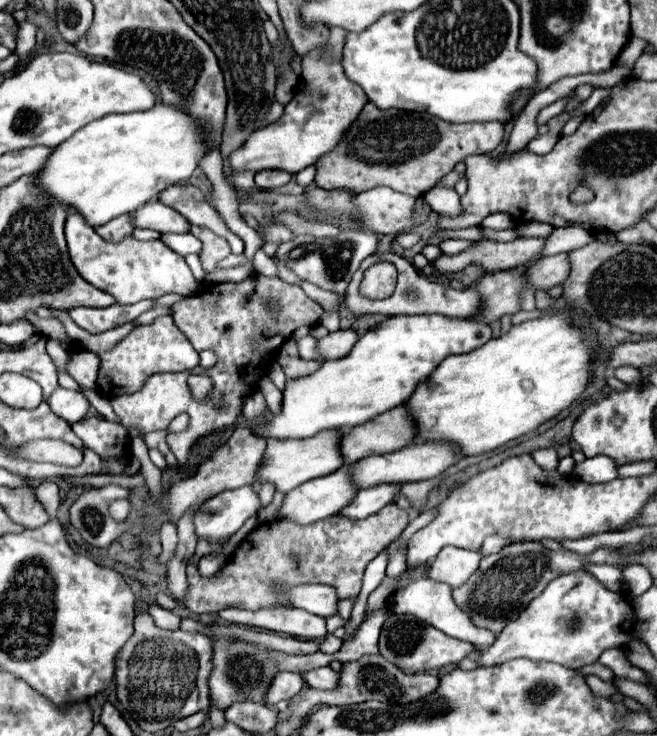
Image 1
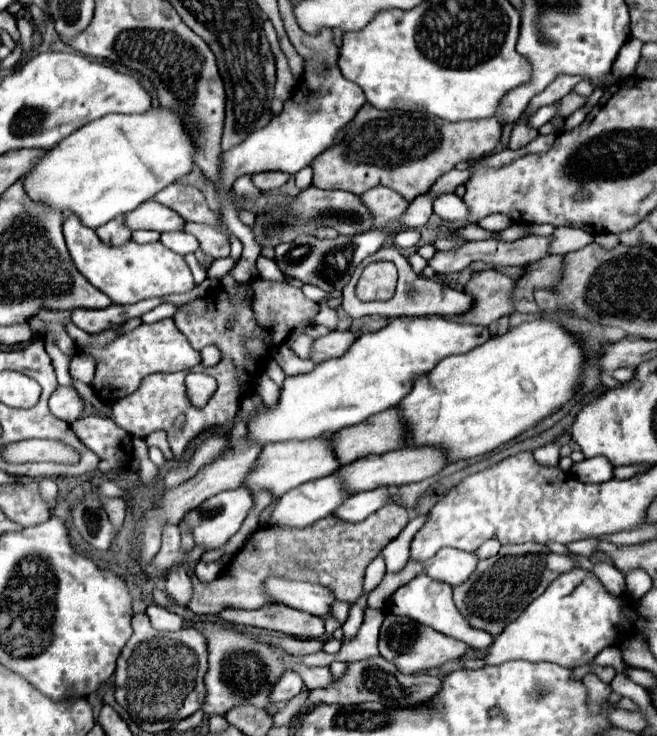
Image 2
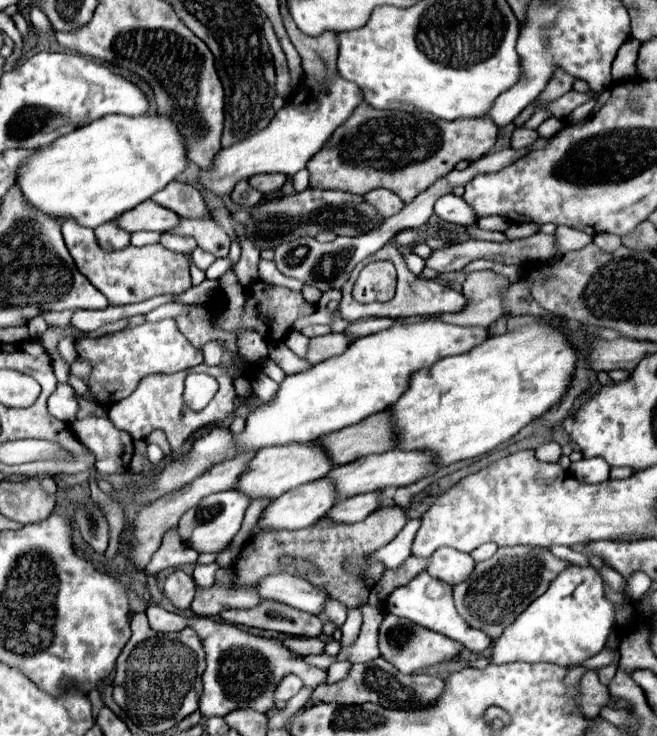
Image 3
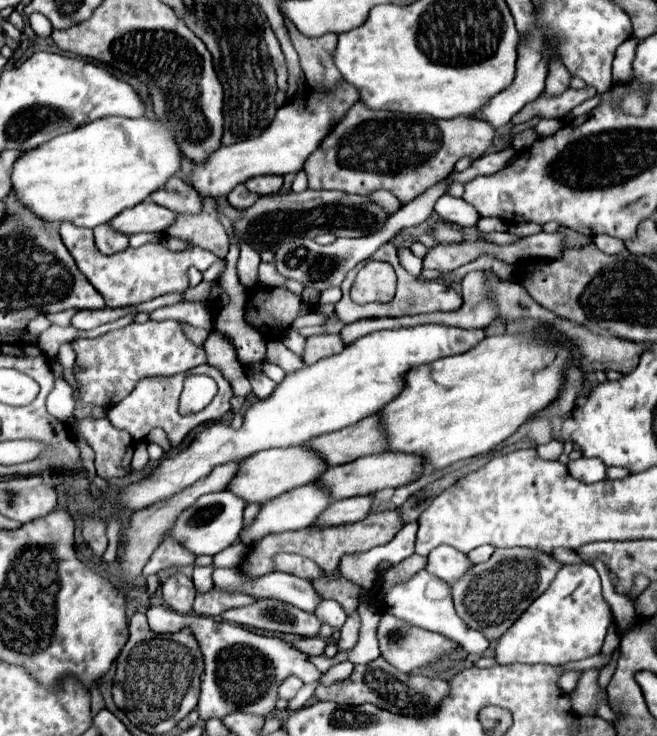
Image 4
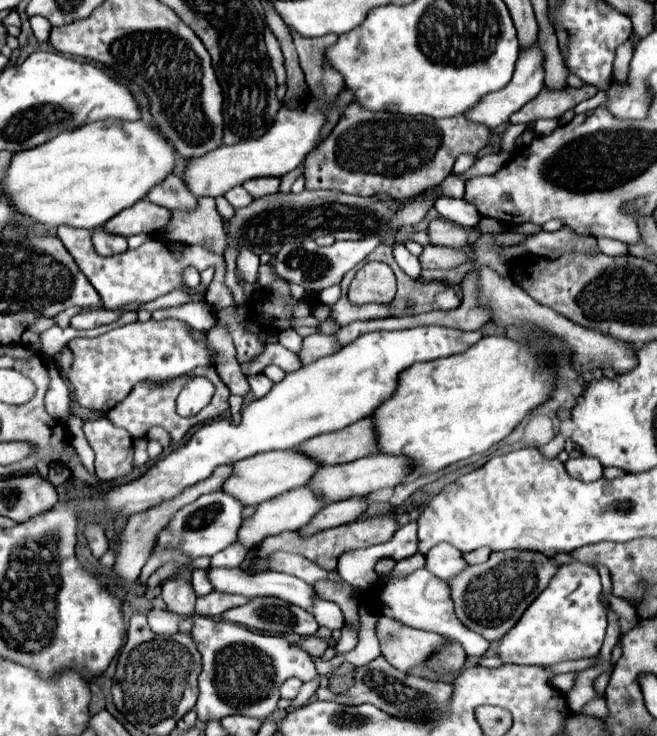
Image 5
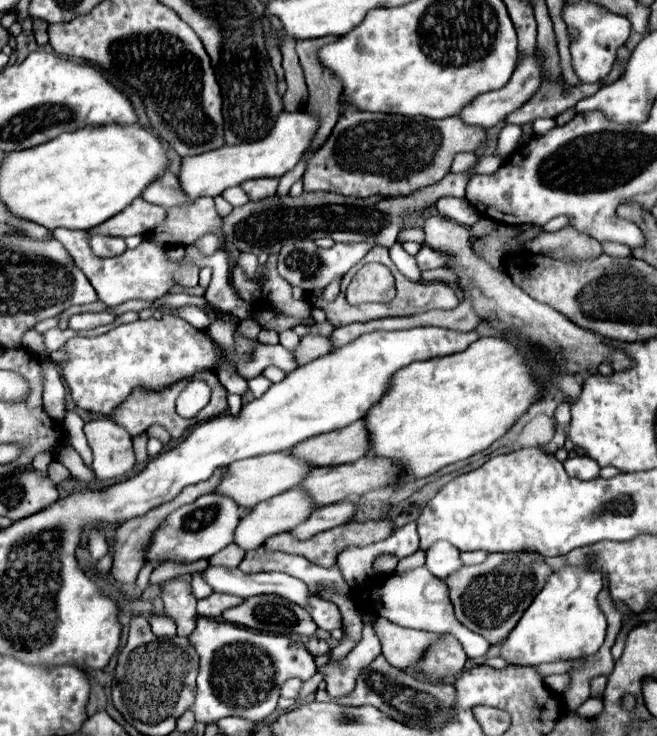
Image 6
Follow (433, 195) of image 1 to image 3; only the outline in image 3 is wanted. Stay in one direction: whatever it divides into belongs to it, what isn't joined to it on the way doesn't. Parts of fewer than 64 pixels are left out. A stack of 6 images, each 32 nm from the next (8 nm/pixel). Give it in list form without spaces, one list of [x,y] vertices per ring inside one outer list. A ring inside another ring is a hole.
[[[446,194],[446,196],[438,198],[434,204],[434,212],[442,220],[452,222],[452,224],[460,224],[460,226],[472,226],[476,222],[476,214],[470,210],[470,206],[454,194]]]

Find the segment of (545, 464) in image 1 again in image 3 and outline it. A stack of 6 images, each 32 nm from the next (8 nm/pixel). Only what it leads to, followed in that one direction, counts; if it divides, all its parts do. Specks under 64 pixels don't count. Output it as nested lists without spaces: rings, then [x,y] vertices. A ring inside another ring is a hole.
[[[554,440],[550,444],[542,444],[536,448],[536,458],[544,462],[558,462],[560,454],[562,454],[562,446]]]

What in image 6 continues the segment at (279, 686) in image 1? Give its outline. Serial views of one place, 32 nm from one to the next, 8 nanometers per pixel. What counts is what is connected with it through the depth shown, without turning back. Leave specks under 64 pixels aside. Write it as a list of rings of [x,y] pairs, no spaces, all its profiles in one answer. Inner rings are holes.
[[[290,678],[284,686],[282,686],[282,696],[284,698],[298,698],[298,694],[300,694],[300,688],[302,688],[302,680],[298,680],[298,678]]]

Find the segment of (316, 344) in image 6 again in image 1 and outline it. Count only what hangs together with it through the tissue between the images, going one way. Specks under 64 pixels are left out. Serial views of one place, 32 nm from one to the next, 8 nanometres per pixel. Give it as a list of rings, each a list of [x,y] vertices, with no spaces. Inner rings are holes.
[[[336,330],[318,340],[318,354],[322,360],[336,360],[348,354],[348,350],[356,344],[358,334],[354,330]]]

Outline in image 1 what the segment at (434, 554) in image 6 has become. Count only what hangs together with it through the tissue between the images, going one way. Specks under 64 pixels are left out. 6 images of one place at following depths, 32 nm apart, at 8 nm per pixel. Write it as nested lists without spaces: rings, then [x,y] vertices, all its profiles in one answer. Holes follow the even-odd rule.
[[[446,546],[438,552],[438,556],[428,566],[428,576],[436,582],[444,582],[452,588],[462,586],[470,574],[476,572],[480,554],[472,550],[462,550],[454,546]]]

